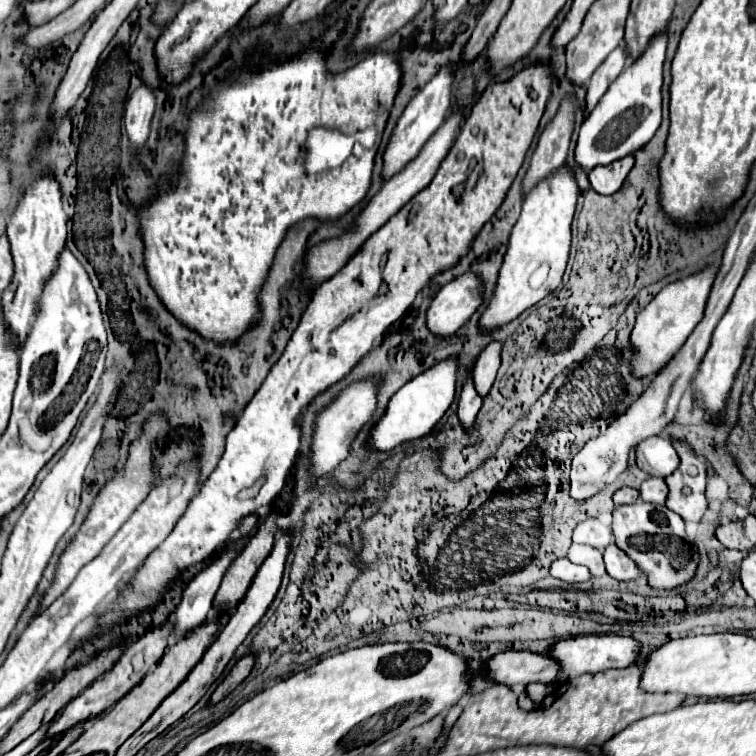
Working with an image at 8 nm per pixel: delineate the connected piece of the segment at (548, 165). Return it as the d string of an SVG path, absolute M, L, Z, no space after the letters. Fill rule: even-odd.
M564 98L558 114L544 128L538 140L538 146L532 154L530 168L526 176L522 178L522 196L526 196L536 184L552 176L560 166L564 166L568 144L570 144L570 134L572 134L572 124L574 124L574 110L576 110L574 100Z

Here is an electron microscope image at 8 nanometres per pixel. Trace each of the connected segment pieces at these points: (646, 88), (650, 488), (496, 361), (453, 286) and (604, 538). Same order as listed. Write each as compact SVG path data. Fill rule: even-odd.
M658 34L642 58L632 66L626 66L608 88L608 94L598 102L596 110L584 120L576 144L576 164L582 170L590 172L596 166L610 164L628 154L634 154L638 148L650 142L662 120L662 64L666 50L666 34Z
M648 478L640 486L640 498L644 502L664 504L666 502L666 496L668 496L668 486L666 486L664 478Z
M492 342L484 348L484 352L480 354L480 358L476 362L474 388L476 388L478 396L482 396L482 398L488 396L492 382L496 378L496 372L498 372L498 366L500 366L500 350L502 350L502 344Z
M464 274L464 278L456 278L456 282L450 282L436 294L428 308L426 326L434 336L452 336L480 304L480 282L472 274Z
M588 518L588 520L580 522L574 528L572 542L576 542L576 544L588 544L588 546L592 546L592 548L596 548L596 550L602 552L608 544L614 542L610 522L604 520L604 518Z

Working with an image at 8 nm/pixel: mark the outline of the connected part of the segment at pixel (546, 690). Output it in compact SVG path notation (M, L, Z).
M534 682L534 684L528 684L526 692L528 692L528 696L530 696L534 702L538 702L538 704L540 704L540 702L544 700L544 696L552 692L552 686L544 686L544 684Z

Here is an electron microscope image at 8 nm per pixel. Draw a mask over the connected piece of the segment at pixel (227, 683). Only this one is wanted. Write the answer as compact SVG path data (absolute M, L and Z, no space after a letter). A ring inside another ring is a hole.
M248 652L246 656L242 656L242 658L236 662L236 666L230 670L230 674L218 684L218 688L214 690L214 694L212 694L212 698L210 698L210 704L218 704L224 696L228 696L228 694L250 674L250 670L252 670L252 666L254 666L254 660L256 660L256 656L254 656L252 652Z

